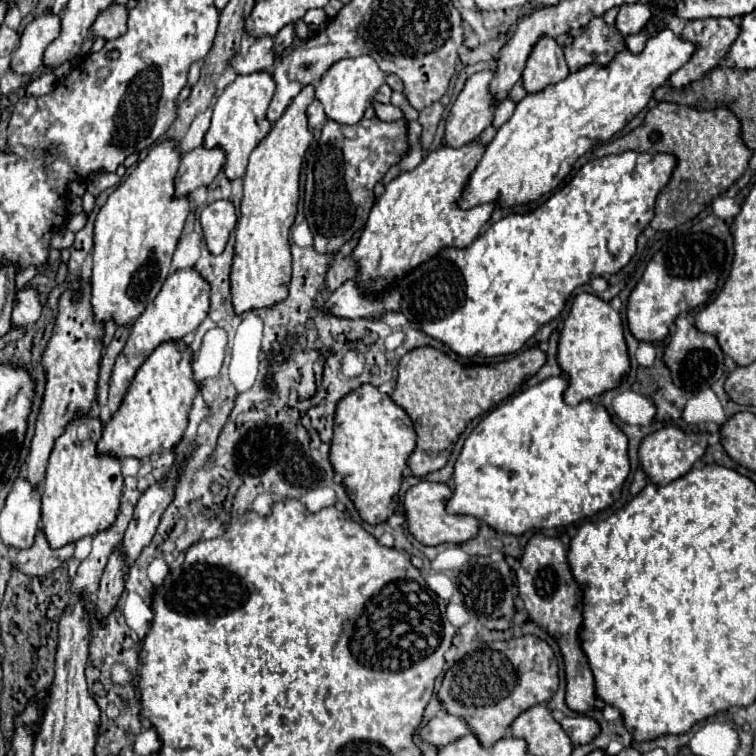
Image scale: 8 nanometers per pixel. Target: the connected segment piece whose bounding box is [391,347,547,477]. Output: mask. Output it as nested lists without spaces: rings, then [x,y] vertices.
[[[419,347],[409,351],[399,361],[397,385],[391,399],[407,411],[417,429],[417,447],[409,457],[409,467],[415,477],[425,477],[441,467],[445,467],[453,443],[465,431],[467,423],[495,405],[509,399],[521,385],[531,379],[543,365],[547,357],[539,349],[527,349],[515,357],[492,365],[461,365],[453,361],[439,349]]]

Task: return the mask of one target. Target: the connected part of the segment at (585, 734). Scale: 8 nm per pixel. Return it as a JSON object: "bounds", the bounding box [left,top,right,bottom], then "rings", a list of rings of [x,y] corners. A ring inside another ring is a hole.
{"bounds":[559,715,601,745],"rings":[[[585,715],[565,717],[565,719],[561,719],[559,723],[561,723],[561,727],[567,731],[567,735],[571,737],[571,741],[573,741],[575,745],[591,743],[591,741],[599,735],[599,731],[601,731],[599,723],[597,723],[595,719],[591,719],[591,717],[585,717]]]}

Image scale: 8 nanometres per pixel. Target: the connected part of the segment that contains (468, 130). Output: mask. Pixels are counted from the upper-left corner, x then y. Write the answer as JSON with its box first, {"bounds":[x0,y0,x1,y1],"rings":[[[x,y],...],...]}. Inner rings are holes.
{"bounds":[445,69,495,147],"rings":[[[493,69],[475,73],[473,77],[469,77],[463,91],[455,99],[445,123],[447,147],[463,147],[491,125],[495,113],[495,101],[487,91],[491,75]]]}

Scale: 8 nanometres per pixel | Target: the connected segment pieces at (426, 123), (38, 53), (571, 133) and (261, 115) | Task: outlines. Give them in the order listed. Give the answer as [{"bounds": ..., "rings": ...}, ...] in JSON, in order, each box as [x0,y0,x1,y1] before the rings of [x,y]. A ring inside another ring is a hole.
[{"bounds":[419,103,443,149],"rings":[[[433,103],[431,107],[425,107],[421,113],[419,113],[419,123],[423,125],[423,133],[421,133],[421,145],[423,149],[429,149],[433,137],[435,137],[435,131],[437,131],[437,125],[441,121],[441,115],[443,115],[443,105],[441,103]]]},{"bounds":[11,13,59,75],"rings":[[[45,13],[35,17],[21,33],[17,51],[11,55],[11,71],[19,75],[33,75],[41,69],[45,47],[59,35],[59,17]]]},{"bounds":[459,29,695,209],"rings":[[[671,29],[659,31],[655,37],[647,39],[645,49],[639,55],[631,55],[629,51],[623,51],[615,55],[611,67],[585,67],[583,71],[569,73],[567,79],[547,87],[545,91],[537,95],[527,95],[511,115],[511,119],[497,129],[495,139],[485,147],[485,153],[481,161],[477,163],[475,171],[469,175],[471,181],[467,181],[459,207],[471,209],[483,203],[495,203],[497,207],[511,209],[519,205],[529,205],[537,201],[539,197],[555,191],[563,179],[571,173],[575,161],[587,153],[587,149],[609,141],[615,133],[619,133],[651,99],[653,91],[661,87],[673,71],[683,67],[695,51],[693,43],[683,41],[677,37]]]},{"bounds":[205,73,275,181],"rings":[[[253,73],[253,75],[239,75],[217,99],[213,109],[211,127],[205,135],[207,149],[223,149],[225,151],[225,165],[223,173],[229,181],[241,179],[245,175],[245,167],[249,161],[249,153],[269,135],[271,123],[267,121],[267,107],[275,93],[275,81],[269,73]]]}]

